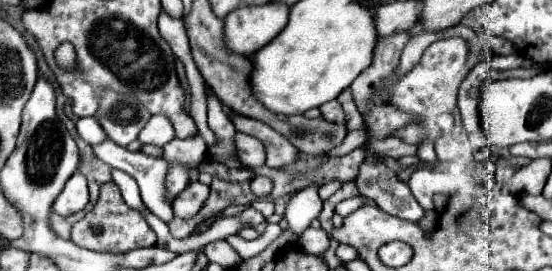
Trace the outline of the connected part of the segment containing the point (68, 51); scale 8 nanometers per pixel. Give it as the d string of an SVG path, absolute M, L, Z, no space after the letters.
M62 43L56 51L56 61L60 67L72 69L76 65L76 55L74 55L74 47L70 43Z

